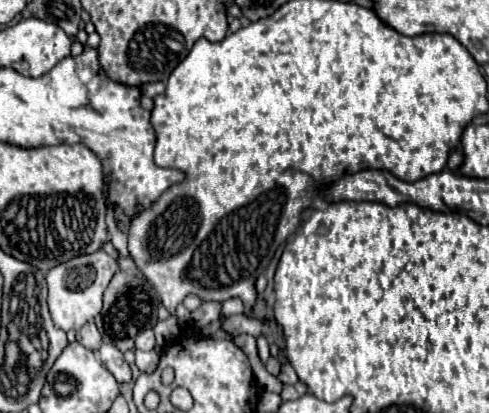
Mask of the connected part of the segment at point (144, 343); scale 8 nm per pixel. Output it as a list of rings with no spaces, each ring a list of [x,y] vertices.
[[[146,330],[146,332],[140,332],[138,338],[136,338],[136,350],[152,350],[154,348],[154,332],[152,330]]]

